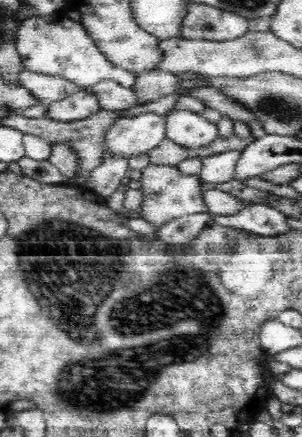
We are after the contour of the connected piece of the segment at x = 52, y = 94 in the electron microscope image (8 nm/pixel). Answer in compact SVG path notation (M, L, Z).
M23 70L17 78L35 98L45 103L61 100L67 95L77 92L78 83L71 82L62 76L54 74L39 74L30 70Z

